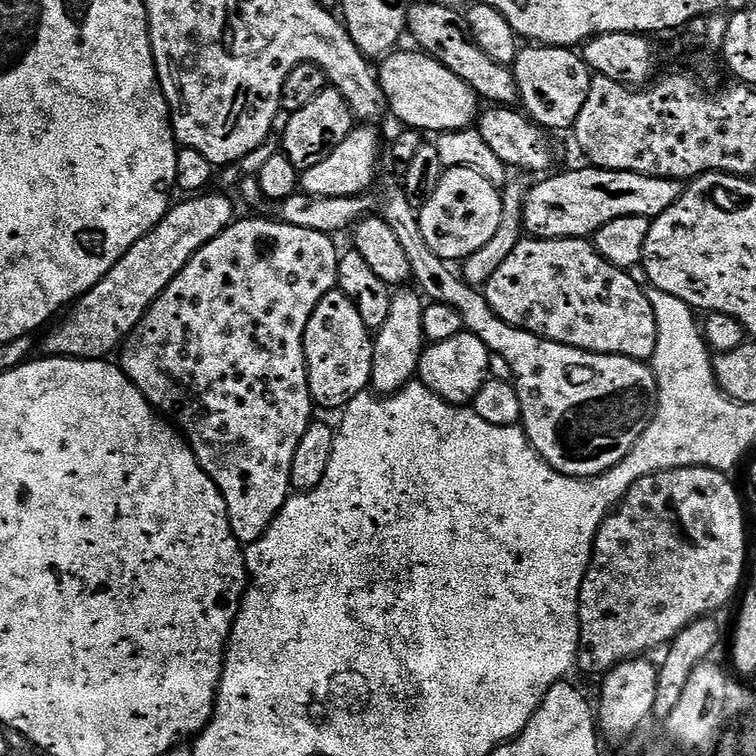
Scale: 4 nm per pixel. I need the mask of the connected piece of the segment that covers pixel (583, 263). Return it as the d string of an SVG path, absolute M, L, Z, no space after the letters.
M535 238L521 239L518 246L514 246L514 254L510 254L510 258L506 258L506 262L502 262L502 266L498 266L498 270L494 270L494 278L490 278L487 284L483 285L482 291L485 298L490 302L490 306L494 310L494 314L498 314L498 318L502 318L502 322L510 322L510 326L526 330L535 336L541 336L547 340L553 340L559 344L565 344L571 348L580 348L583 352L597 352L599 356L625 356L631 360L651 361L654 350L656 349L656 335L658 333L658 325L654 318L654 310L652 309L652 301L649 293L640 289L638 281L632 277L627 271L615 268L614 265L606 258L602 258L600 253L596 251L595 243L589 242L587 239L582 240L537 240Z

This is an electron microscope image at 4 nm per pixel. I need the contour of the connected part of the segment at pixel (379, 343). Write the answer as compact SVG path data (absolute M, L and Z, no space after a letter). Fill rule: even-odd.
M400 290L393 295L392 301L390 302L390 314L387 316L386 322L382 322L382 326L375 329L374 332L372 342L374 366L372 367L372 383L370 388L376 394L400 392L404 387L417 379L420 370L420 355L422 355L426 347L424 331L422 330L422 314L424 313L425 301L422 299L419 291L404 291L408 290Z

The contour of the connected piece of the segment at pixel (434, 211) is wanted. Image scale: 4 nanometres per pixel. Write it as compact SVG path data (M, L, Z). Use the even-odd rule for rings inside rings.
M450 168L419 214L422 238L430 242L430 250L446 261L460 262L494 238L494 230L502 222L502 196L496 186L474 169Z

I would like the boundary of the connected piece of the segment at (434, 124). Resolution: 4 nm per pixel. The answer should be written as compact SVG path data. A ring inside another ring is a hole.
M397 50L384 57L378 68L378 79L388 99L391 115L408 128L441 134L471 129L478 116L478 97L458 74L451 72L427 52Z

